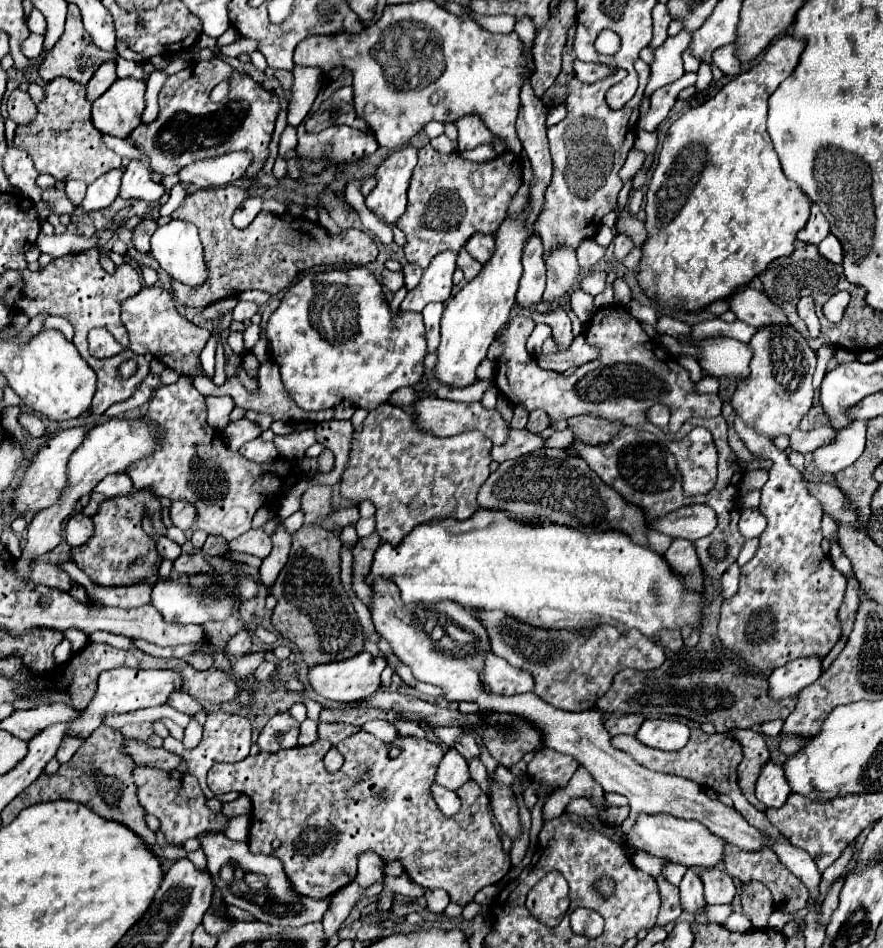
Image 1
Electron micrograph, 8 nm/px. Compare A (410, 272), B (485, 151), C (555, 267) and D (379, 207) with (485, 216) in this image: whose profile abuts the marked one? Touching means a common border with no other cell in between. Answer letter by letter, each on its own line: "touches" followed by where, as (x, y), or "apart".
A: touches (416, 264)
B: touches (477, 161)
C: apart
D: touches (408, 186)

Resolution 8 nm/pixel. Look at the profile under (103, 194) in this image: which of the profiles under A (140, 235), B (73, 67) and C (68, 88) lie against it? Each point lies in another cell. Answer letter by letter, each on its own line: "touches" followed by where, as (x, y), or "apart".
A: apart
B: apart
C: touches (103, 174)

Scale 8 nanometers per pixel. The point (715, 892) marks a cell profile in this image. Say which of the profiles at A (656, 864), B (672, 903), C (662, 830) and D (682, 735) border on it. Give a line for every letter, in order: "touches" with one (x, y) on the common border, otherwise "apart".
A: apart
B: apart
C: touches (709, 867)
D: apart

